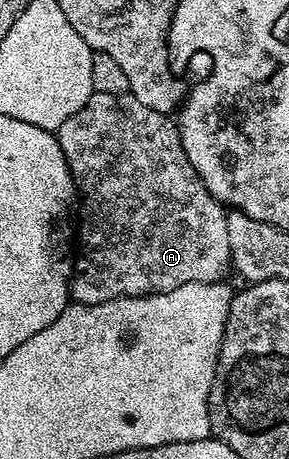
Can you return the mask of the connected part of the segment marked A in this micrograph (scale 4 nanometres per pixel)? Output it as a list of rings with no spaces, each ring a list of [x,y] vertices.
[[[95,92],[88,98],[88,102],[72,118],[68,118],[56,129],[60,142],[60,150],[64,150],[64,158],[70,167],[74,179],[76,200],[82,204],[82,221],[76,224],[76,255],[72,260],[72,275],[70,277],[70,295],[75,303],[98,305],[100,302],[121,300],[125,296],[151,296],[157,292],[171,292],[176,286],[200,284],[214,286],[223,279],[222,276],[231,267],[230,251],[228,250],[228,222],[227,209],[204,186],[200,174],[188,162],[188,154],[184,154],[184,146],[180,142],[177,123],[167,113],[148,110],[144,102],[140,102],[132,95],[117,96]]]

